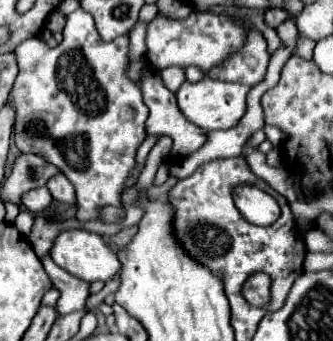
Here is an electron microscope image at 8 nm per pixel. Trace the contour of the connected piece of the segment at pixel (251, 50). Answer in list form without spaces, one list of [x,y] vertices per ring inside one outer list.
[[[250,23],[248,27],[250,27],[250,35],[248,35],[246,45],[234,55],[230,55],[214,71],[210,71],[210,77],[226,79],[232,83],[242,83],[248,87],[254,87],[264,79],[268,59],[270,59],[270,53],[266,51],[266,39]]]

